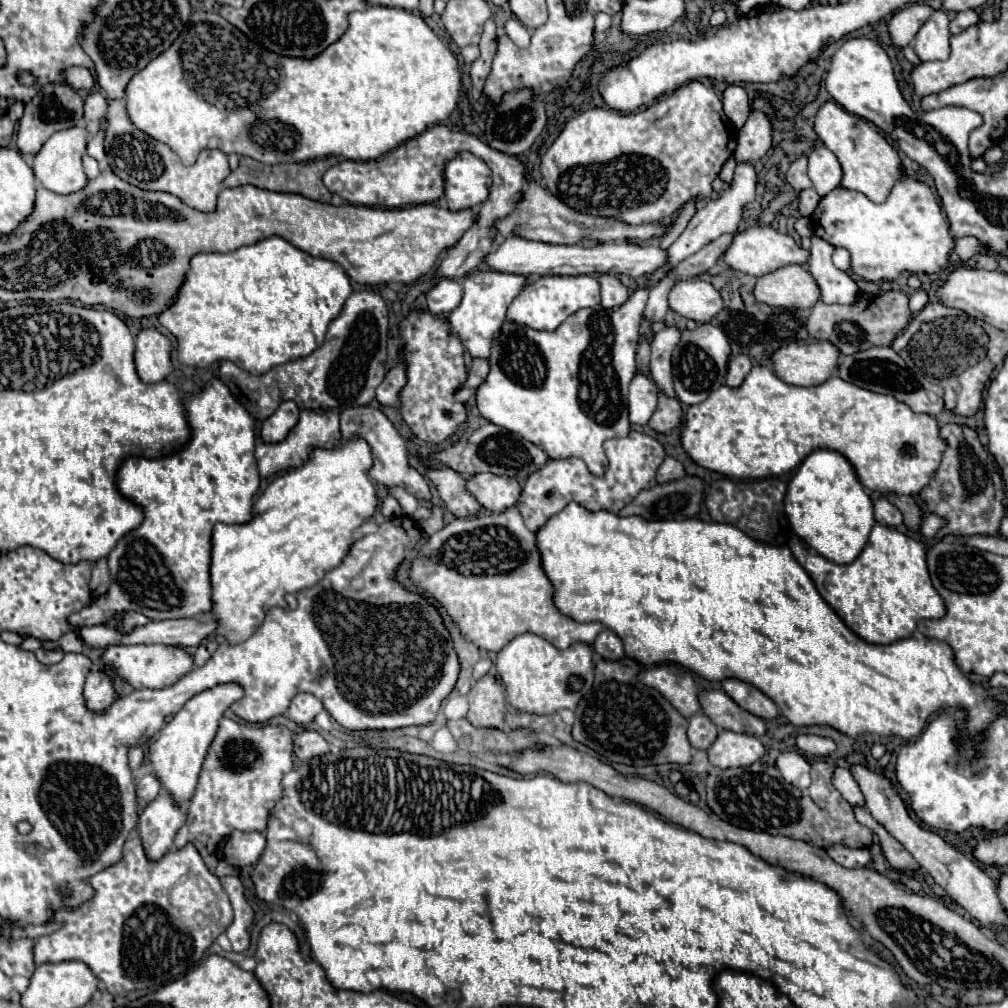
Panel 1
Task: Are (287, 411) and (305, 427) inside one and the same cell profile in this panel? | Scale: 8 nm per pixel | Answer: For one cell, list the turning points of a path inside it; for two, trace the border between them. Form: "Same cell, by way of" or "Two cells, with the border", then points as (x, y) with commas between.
Two cells, with the border (259, 440), (267, 443), (282, 442), (289, 434), (289, 431), (296, 425), (300, 409)

